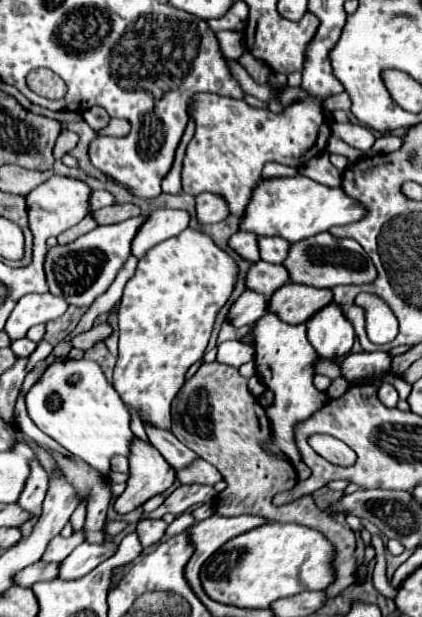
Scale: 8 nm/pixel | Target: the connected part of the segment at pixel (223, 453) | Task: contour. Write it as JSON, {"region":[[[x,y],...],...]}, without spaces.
{"region":[[[204,362],[198,372],[184,382],[178,396],[174,398],[172,434],[190,450],[194,450],[200,458],[216,466],[218,472],[224,476],[228,488],[218,494],[216,514],[254,514],[270,518],[272,522],[298,522],[302,526],[314,528],[336,546],[336,580],[326,590],[328,598],[334,598],[344,588],[356,582],[356,536],[348,526],[342,526],[332,516],[326,516],[326,512],[322,512],[314,504],[312,496],[302,496],[300,500],[290,502],[286,506],[272,504],[274,494],[295,486],[297,473],[288,460],[274,456],[264,448],[266,438],[272,436],[270,420],[260,402],[250,394],[248,380],[238,374],[238,368],[220,362]]]}

